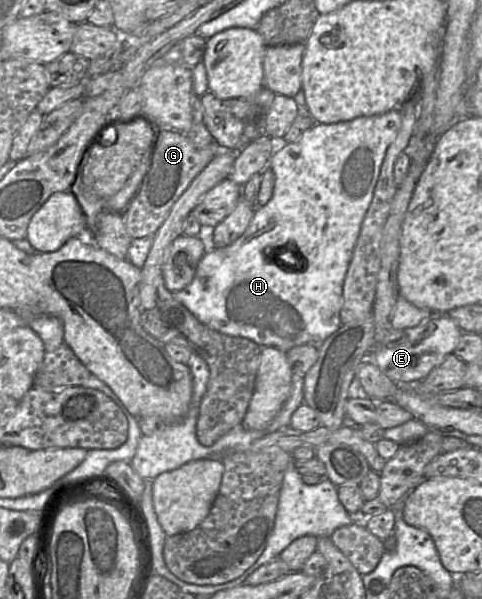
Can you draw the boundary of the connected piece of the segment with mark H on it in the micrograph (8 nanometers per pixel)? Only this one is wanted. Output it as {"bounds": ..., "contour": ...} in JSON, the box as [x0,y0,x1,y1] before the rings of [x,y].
{"bounds":[173,109,402,352],"contour":[[[393,109],[374,116],[357,117],[334,124],[314,124],[297,141],[288,143],[276,151],[269,168],[275,175],[273,195],[263,207],[256,207],[246,231],[231,245],[208,250],[200,260],[195,277],[184,289],[174,292],[173,297],[184,305],[201,323],[222,334],[249,339],[261,348],[273,347],[288,352],[305,344],[319,345],[341,327],[340,312],[343,299],[343,283],[353,255],[361,225],[372,201],[379,178],[380,168],[389,145],[395,140],[402,122],[401,109]]]}

